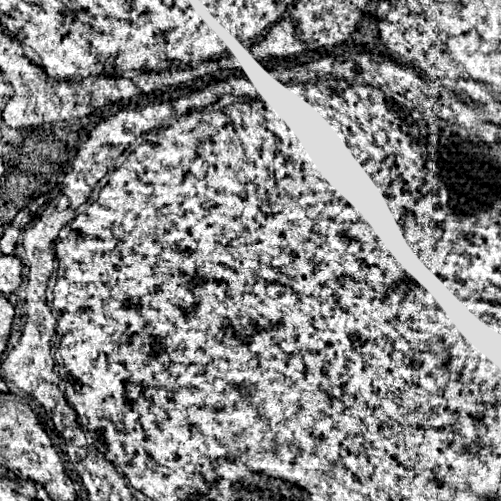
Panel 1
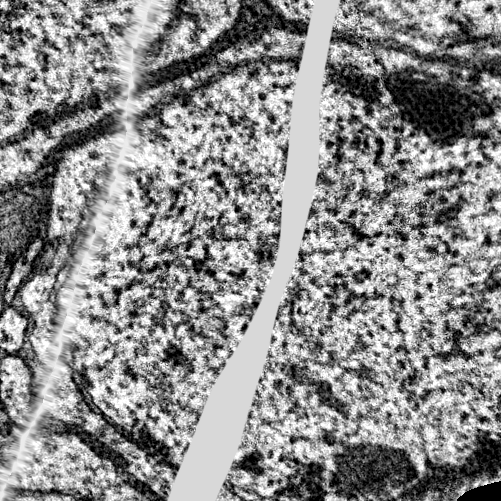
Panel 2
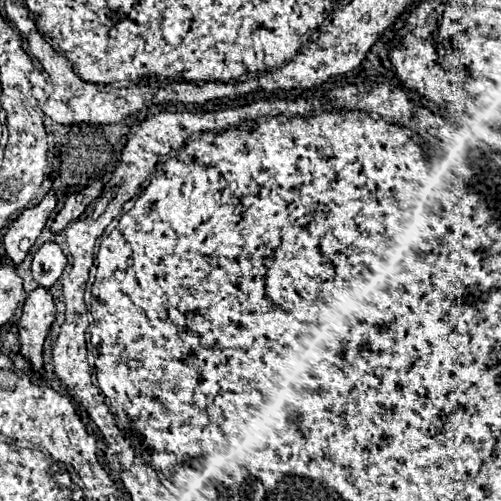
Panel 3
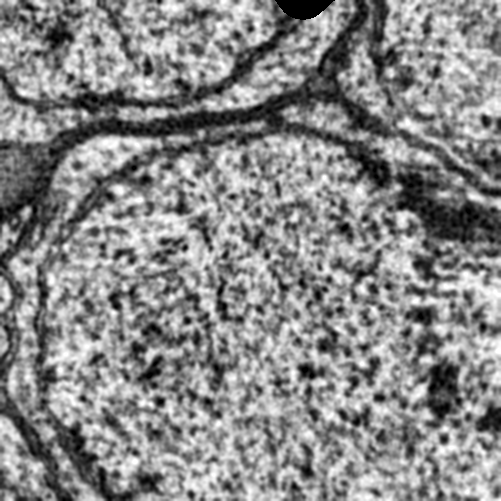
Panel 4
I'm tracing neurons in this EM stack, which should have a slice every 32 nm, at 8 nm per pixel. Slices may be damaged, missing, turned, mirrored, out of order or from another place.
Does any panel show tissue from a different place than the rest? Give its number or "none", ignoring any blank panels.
none

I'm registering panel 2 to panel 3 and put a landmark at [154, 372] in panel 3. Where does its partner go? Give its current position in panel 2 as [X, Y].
[144, 378]

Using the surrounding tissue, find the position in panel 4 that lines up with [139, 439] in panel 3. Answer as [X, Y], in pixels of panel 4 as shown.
[89, 461]

